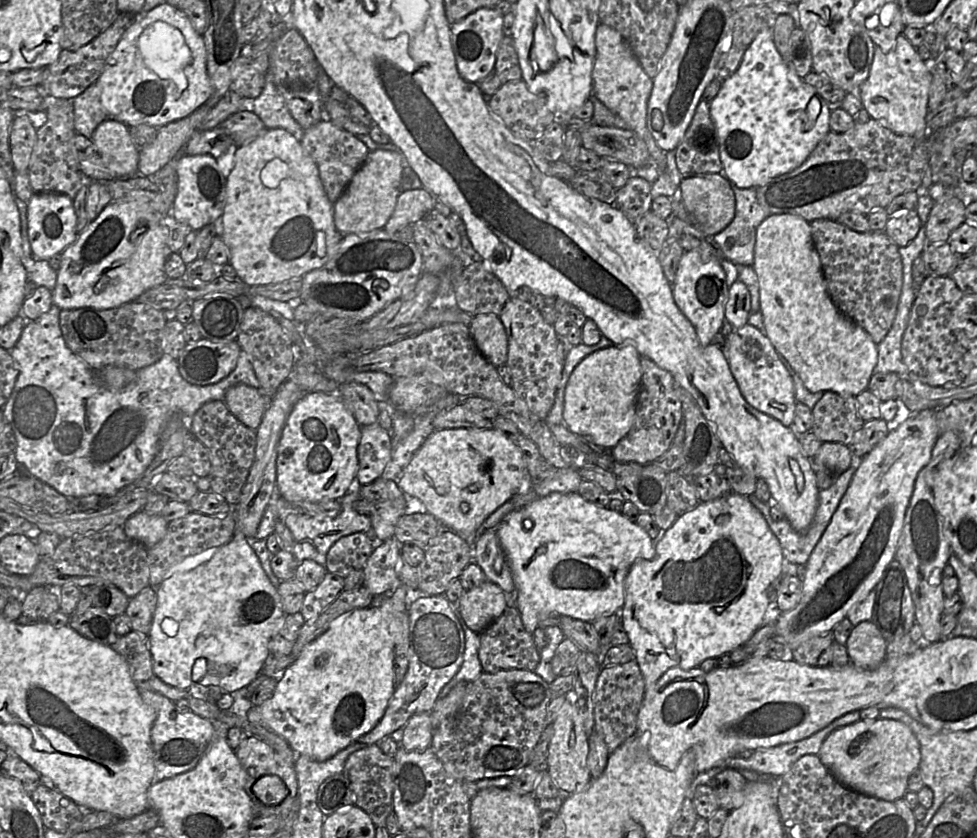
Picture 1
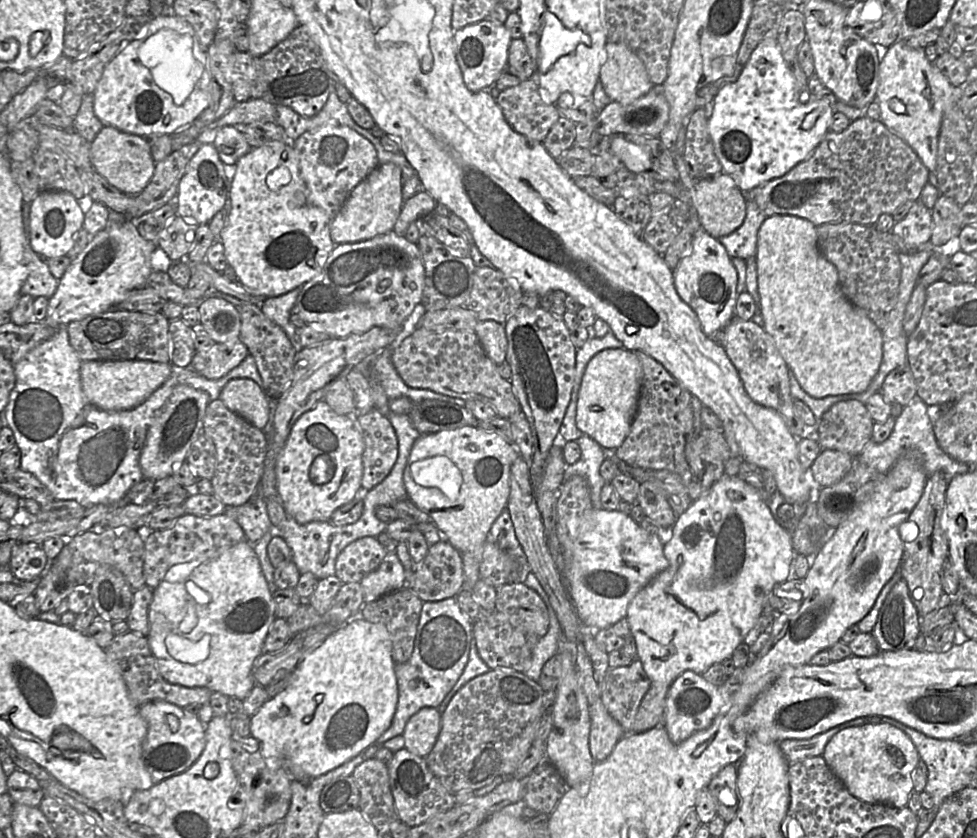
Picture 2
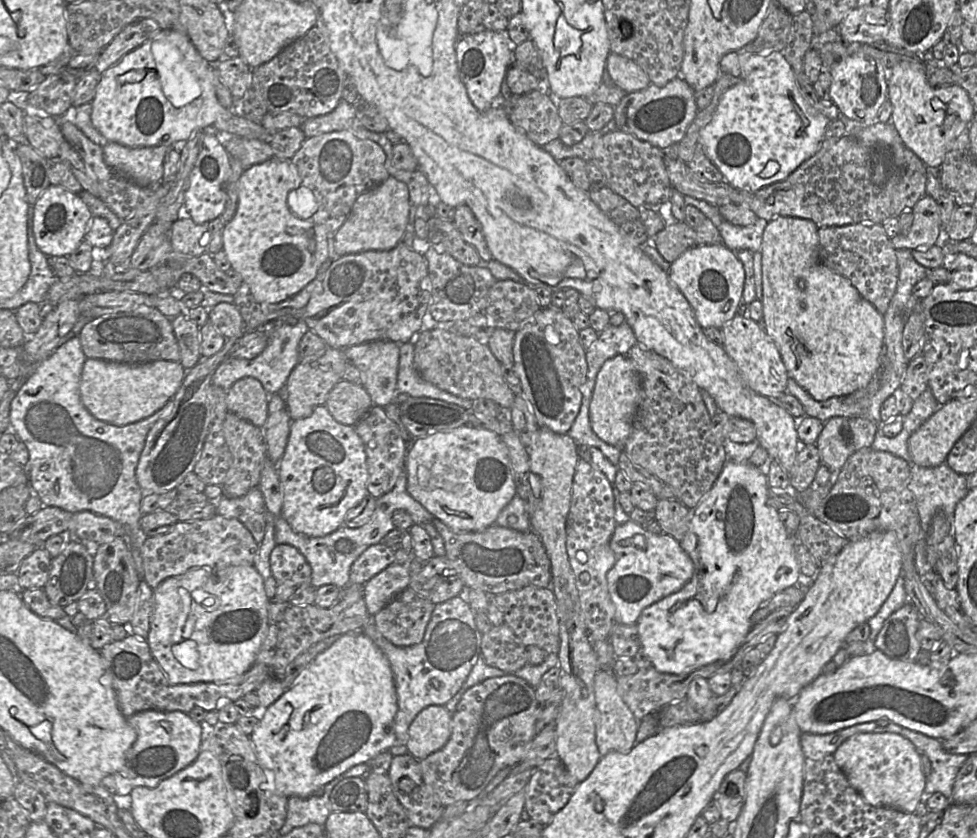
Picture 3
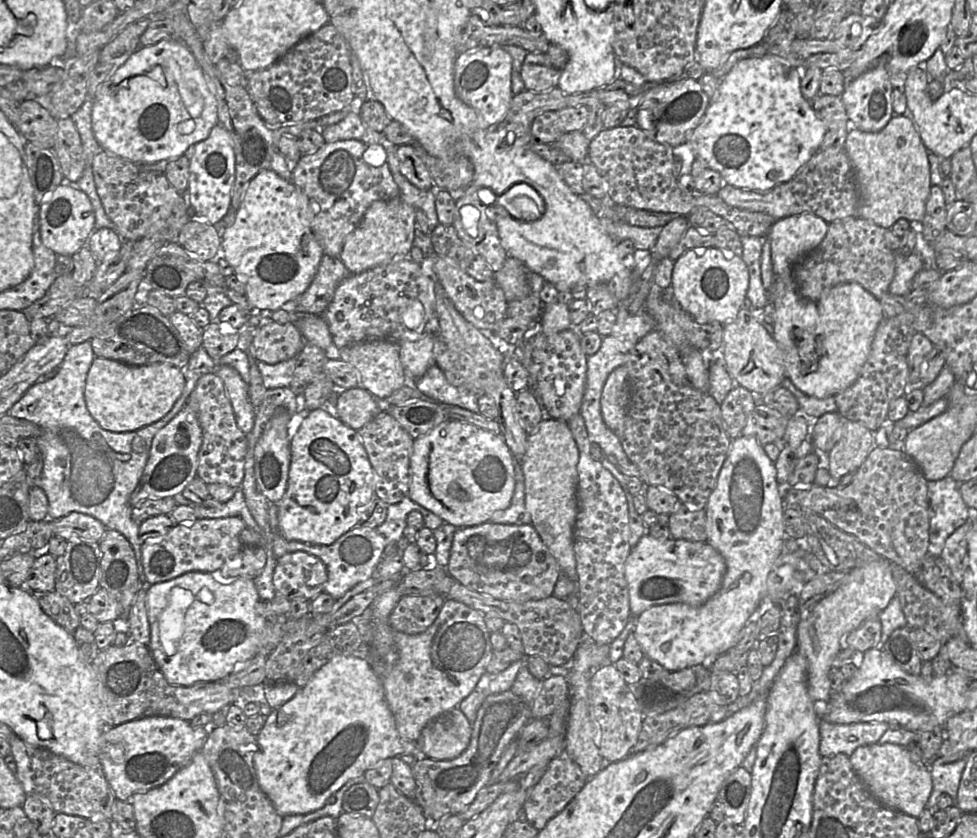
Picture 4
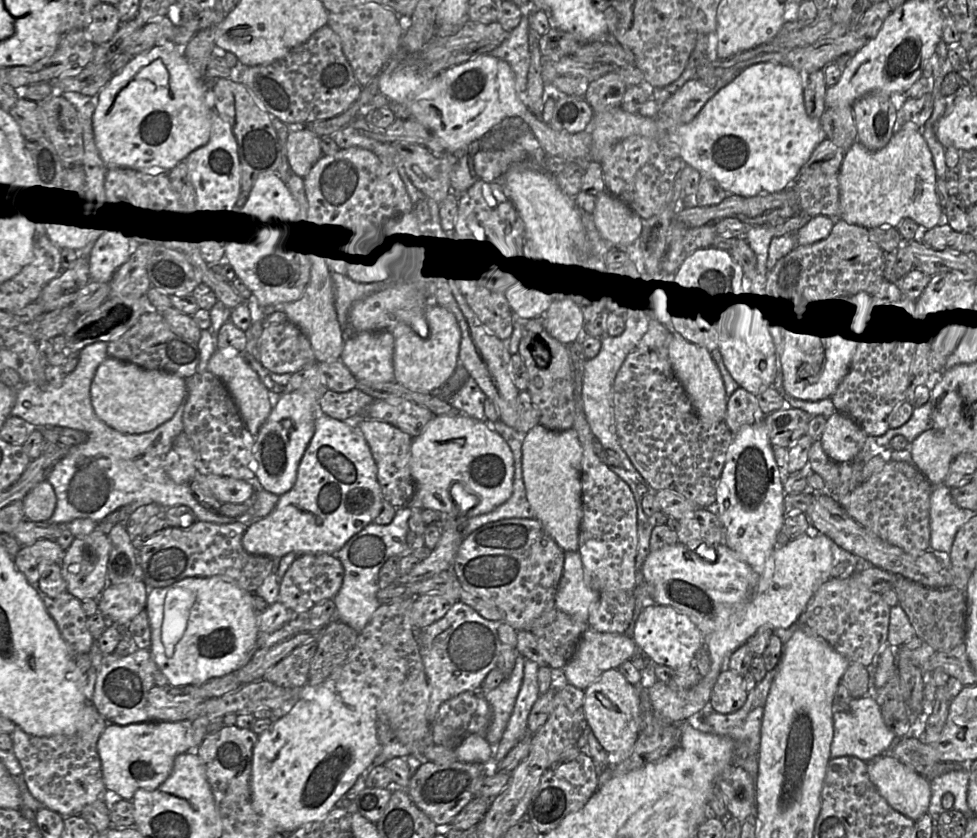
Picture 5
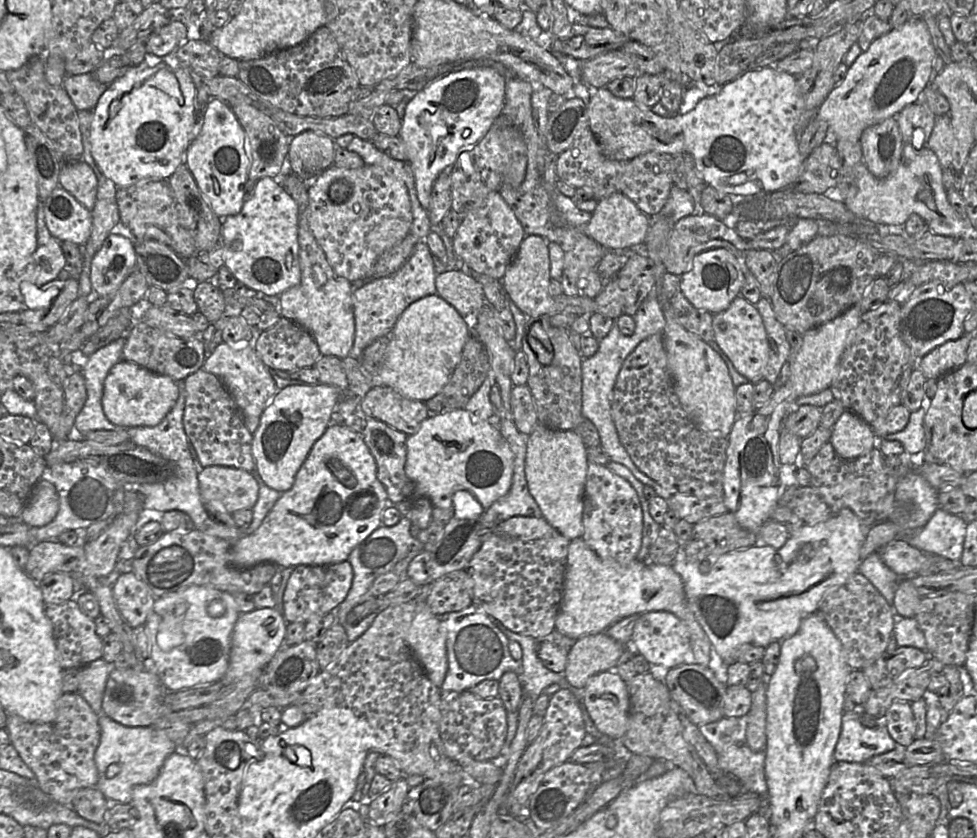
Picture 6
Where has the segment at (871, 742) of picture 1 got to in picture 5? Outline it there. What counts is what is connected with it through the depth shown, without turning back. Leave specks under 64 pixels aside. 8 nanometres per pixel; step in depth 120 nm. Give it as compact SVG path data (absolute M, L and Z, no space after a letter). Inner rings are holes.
M889 753L882 754L867 762L868 775L880 795L896 811L915 821L928 811L931 786L923 775L901 763Z

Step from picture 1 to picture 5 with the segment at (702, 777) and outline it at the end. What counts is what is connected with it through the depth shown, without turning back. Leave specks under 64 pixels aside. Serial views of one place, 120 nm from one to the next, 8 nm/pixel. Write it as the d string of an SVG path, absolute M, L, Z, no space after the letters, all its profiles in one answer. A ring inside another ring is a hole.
M870 695L852 698L846 710L833 713L834 736L830 757L854 756L868 762L873 758L888 753L896 735L884 723L881 706Z

